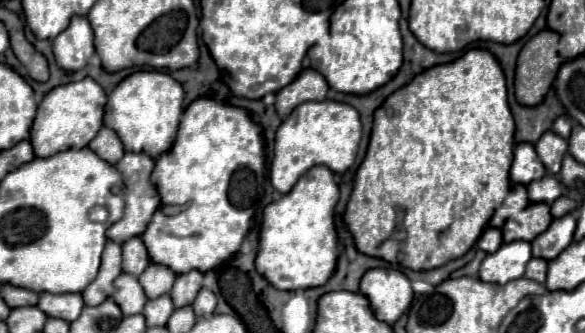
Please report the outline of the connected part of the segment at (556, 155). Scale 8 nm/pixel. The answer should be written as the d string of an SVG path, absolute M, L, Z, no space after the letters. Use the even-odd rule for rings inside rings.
M549 130L541 136L541 140L535 144L535 148L537 148L537 154L541 156L541 162L545 164L547 172L559 174L561 160L567 154L567 140L557 136L553 130Z

